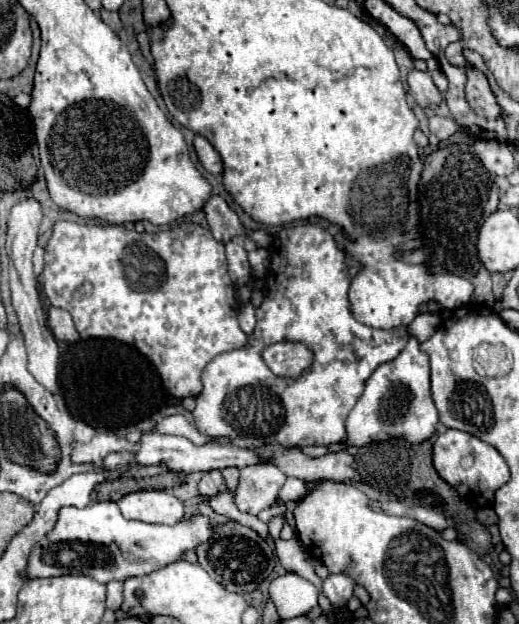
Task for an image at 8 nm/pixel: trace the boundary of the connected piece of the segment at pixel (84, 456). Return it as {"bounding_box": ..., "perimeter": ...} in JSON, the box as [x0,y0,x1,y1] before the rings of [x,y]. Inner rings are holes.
{"bounding_box":[73,433,139,467],"perimeter":[[[97,433],[89,443],[85,443],[85,445],[75,443],[73,445],[73,463],[89,461],[95,467],[101,467],[103,457],[107,453],[113,453],[113,451],[137,451],[137,449],[139,449],[139,445],[127,441],[125,437],[117,437],[117,435],[111,435],[111,433]]]}

